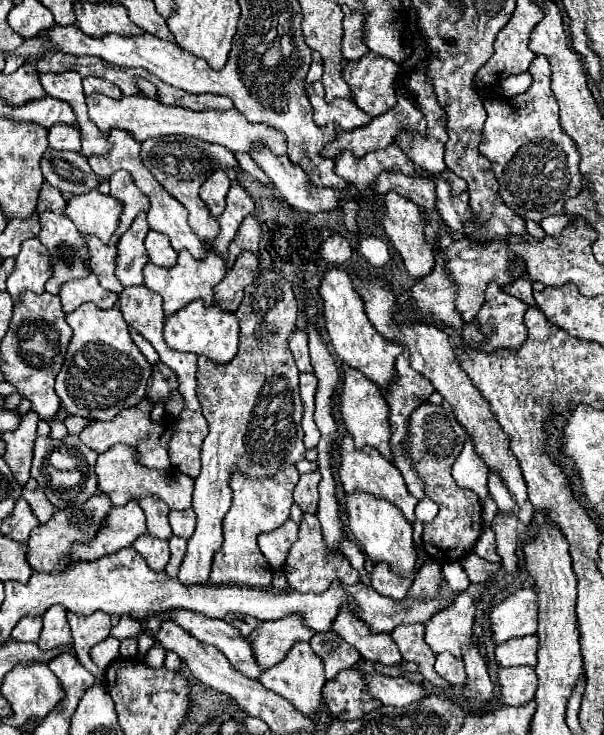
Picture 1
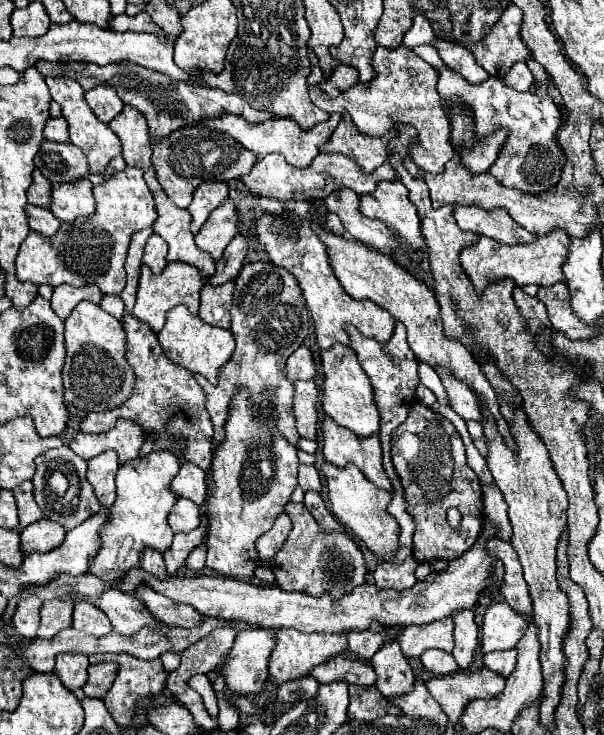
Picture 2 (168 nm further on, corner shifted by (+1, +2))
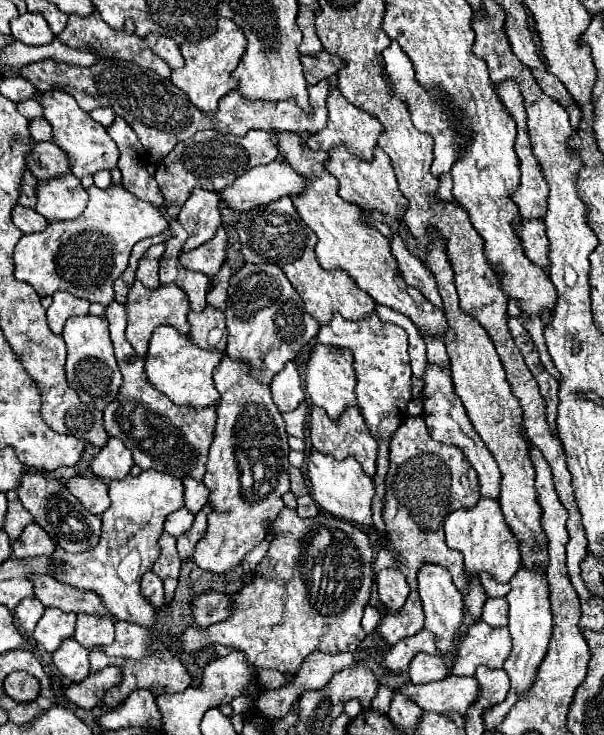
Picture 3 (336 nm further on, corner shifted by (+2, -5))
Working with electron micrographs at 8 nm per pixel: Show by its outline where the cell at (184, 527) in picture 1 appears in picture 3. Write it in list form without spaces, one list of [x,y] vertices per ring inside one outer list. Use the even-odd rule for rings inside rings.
[[[183,506],[183,508],[179,508],[167,516],[165,532],[177,538],[177,536],[185,534],[191,528],[191,524],[193,524],[193,514]]]

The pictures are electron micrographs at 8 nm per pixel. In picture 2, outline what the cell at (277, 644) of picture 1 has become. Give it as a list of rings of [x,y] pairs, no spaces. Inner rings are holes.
[[[252,629],[252,631],[240,631],[236,635],[234,645],[220,667],[220,675],[226,681],[226,689],[232,695],[250,697],[250,695],[258,695],[266,689],[268,657],[272,653],[272,647],[274,647],[274,629]]]

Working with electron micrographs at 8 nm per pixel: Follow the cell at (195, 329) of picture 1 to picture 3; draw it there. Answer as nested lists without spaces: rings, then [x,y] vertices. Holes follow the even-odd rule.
[[[159,326],[155,328],[151,342],[149,342],[145,372],[151,384],[159,392],[169,396],[171,402],[179,406],[205,408],[205,406],[215,406],[219,402],[219,392],[213,386],[213,372],[219,366],[221,358],[223,358],[223,352],[199,348],[191,340],[189,334],[181,334],[179,330],[171,326]]]

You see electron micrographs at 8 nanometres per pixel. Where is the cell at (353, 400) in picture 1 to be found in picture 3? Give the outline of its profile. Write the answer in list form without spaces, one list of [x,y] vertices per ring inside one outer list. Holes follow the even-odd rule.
[[[317,344],[311,352],[311,358],[309,358],[307,370],[305,370],[305,390],[311,396],[311,402],[315,406],[323,408],[331,420],[339,420],[339,416],[345,412],[345,408],[357,406],[355,386],[357,386],[357,376],[353,370],[353,354],[345,348]]]

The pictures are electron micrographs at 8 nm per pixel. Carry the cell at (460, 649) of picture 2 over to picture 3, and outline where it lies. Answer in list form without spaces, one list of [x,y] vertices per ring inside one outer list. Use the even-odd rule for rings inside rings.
[[[425,564],[419,570],[419,596],[423,602],[423,610],[425,610],[425,628],[429,628],[435,636],[437,636],[437,648],[443,656],[451,656],[457,652],[457,638],[459,638],[459,630],[463,624],[463,594],[455,588],[451,574],[443,568],[443,566],[435,566],[435,564]]]

